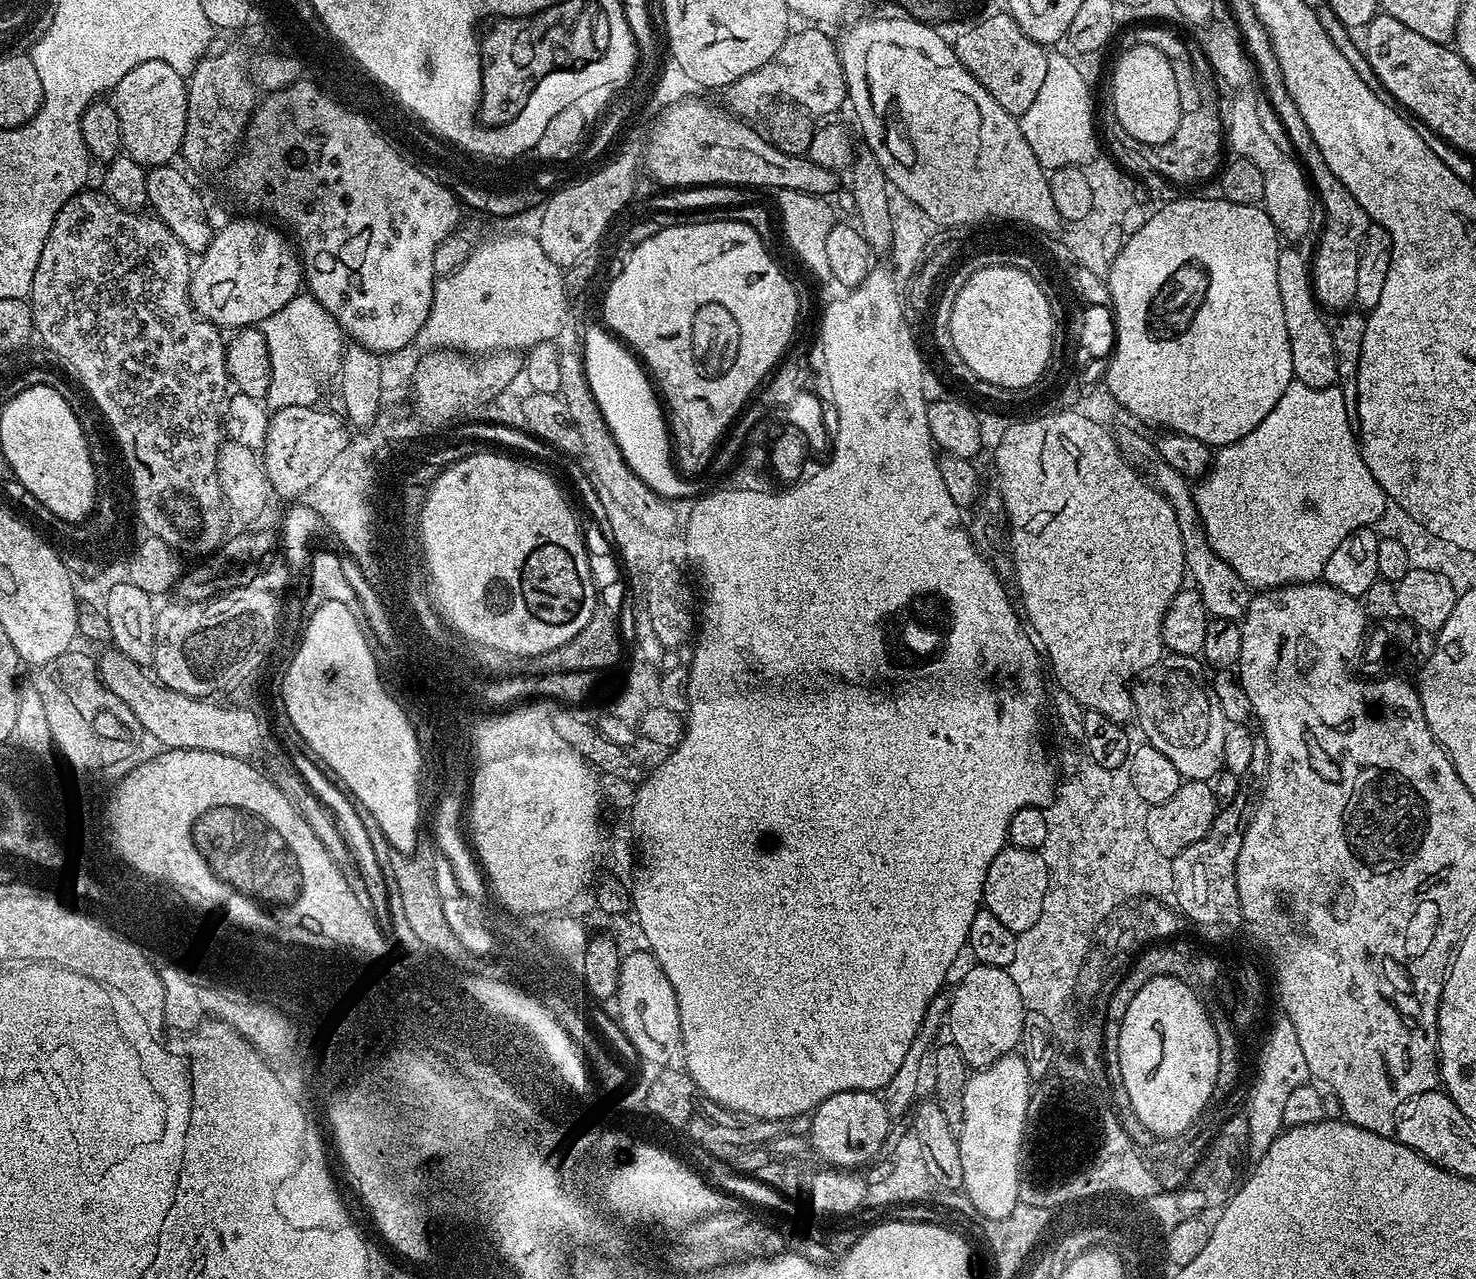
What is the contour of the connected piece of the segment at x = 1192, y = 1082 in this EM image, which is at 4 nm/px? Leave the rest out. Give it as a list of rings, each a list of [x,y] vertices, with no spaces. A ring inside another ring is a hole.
[[[1155,976],[1134,994],[1134,999],[1130,1002],[1130,1007],[1126,1010],[1126,1018],[1122,1018],[1120,1023],[1120,1033],[1118,1034],[1118,1066],[1122,1074],[1124,1092],[1130,1094],[1130,1106],[1134,1106],[1134,1114],[1138,1114],[1138,1122],[1146,1126],[1146,1130],[1153,1137],[1156,1136],[1180,1136],[1188,1127],[1193,1127],[1193,1117],[1201,1110],[1209,1107],[1210,1094],[1215,1090],[1216,1079],[1219,1068],[1219,1042],[1215,1034],[1215,1026],[1212,1025],[1212,1017],[1209,1009],[1199,1000],[1197,989],[1190,987],[1186,982],[1180,981],[1172,976]]]

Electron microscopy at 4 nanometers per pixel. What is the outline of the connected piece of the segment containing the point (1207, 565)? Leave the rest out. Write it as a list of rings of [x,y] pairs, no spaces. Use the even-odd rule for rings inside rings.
[[[1130,428],[1117,430],[1116,437],[1116,445],[1124,460],[1141,475],[1153,481],[1170,502],[1175,512],[1175,518],[1178,519],[1178,530],[1182,535],[1185,571],[1191,581],[1193,578],[1195,582],[1193,585],[1202,598],[1208,614],[1215,619],[1235,621],[1241,619],[1249,608],[1252,590],[1244,579],[1239,578],[1234,568],[1228,562],[1222,561],[1222,558],[1219,558],[1218,554],[1213,552],[1213,548],[1209,546],[1201,526],[1201,518],[1198,514],[1191,483],[1177,469],[1162,459],[1157,452],[1155,443],[1150,438],[1148,440]]]

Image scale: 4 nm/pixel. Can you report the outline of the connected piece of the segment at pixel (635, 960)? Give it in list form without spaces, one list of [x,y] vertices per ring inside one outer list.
[[[632,950],[621,959],[614,1004],[615,1019],[626,1038],[634,1042],[634,1050],[638,1050],[643,1063],[668,1066],[675,1056],[677,1059],[682,1048],[678,998],[674,994],[674,986],[670,986],[670,978],[666,978],[662,966],[658,966],[651,952]]]

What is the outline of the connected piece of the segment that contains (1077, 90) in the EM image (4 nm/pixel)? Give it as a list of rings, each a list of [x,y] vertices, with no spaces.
[[[1054,51],[1049,55],[1046,79],[1042,81],[1042,86],[1038,90],[1038,98],[1034,98],[1030,110],[1026,110],[1026,114],[1019,117],[1022,134],[1045,170],[1086,163],[1098,152],[1096,112],[1092,109],[1094,88],[1084,88],[1084,81],[1080,80],[1084,72],[1081,66],[1071,60],[1073,57],[1068,56]]]

